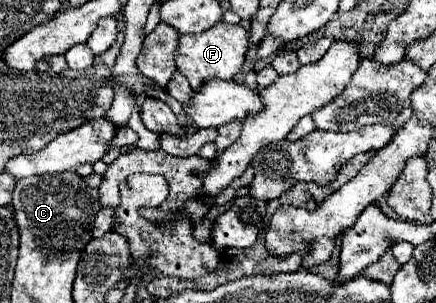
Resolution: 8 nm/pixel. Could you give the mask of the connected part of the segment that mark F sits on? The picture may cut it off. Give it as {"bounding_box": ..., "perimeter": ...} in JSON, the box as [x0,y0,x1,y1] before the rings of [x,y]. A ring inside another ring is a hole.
{"bounding_box":[175,21,249,91],"perimeter":[[[221,21],[219,25],[207,29],[205,33],[181,35],[175,63],[179,73],[183,73],[191,83],[191,87],[197,91],[197,87],[201,87],[211,79],[233,79],[243,69],[247,47],[249,47],[247,31],[241,25],[229,25]]]}

